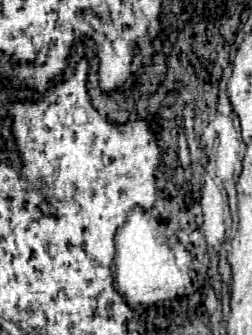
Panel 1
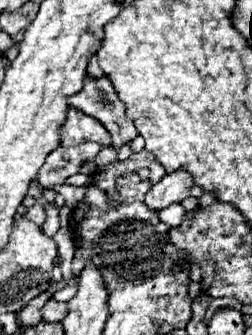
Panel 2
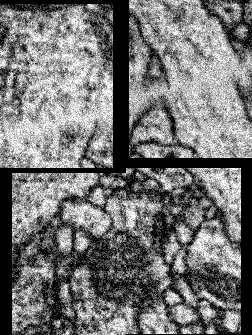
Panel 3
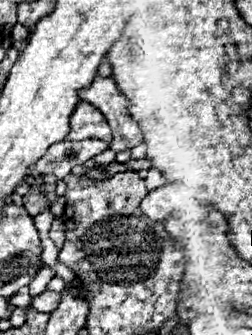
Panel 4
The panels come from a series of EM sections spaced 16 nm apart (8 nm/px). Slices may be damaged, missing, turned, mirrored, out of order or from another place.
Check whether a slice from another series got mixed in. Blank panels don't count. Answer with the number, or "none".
1

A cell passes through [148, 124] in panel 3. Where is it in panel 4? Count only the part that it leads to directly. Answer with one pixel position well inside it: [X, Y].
[87, 123]

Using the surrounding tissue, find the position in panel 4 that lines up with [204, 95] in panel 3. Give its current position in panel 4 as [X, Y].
[37, 93]

